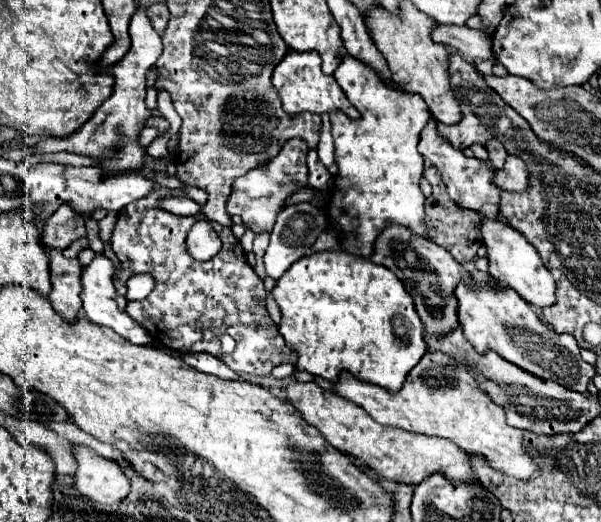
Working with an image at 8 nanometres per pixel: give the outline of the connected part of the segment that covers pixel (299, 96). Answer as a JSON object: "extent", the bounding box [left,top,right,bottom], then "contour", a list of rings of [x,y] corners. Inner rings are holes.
{"extent":[273,52,359,120],"contour":[[[289,52],[273,72],[273,86],[277,88],[277,94],[283,100],[283,110],[291,116],[301,112],[313,112],[321,116],[333,110],[341,110],[351,120],[359,118],[359,112],[351,106],[343,90],[337,86],[335,78],[325,76],[321,72],[321,56],[317,52]]]}

